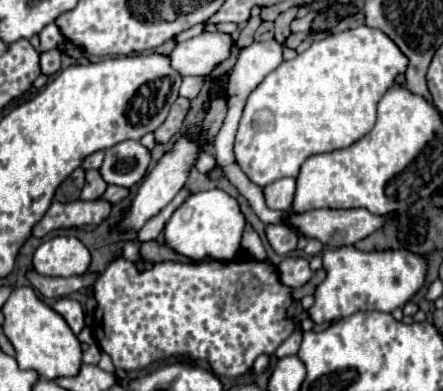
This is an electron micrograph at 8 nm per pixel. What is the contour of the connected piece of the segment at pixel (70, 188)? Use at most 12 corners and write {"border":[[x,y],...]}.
{"border":[[77,170],[57,188],[55,200],[79,200],[85,170]]}

